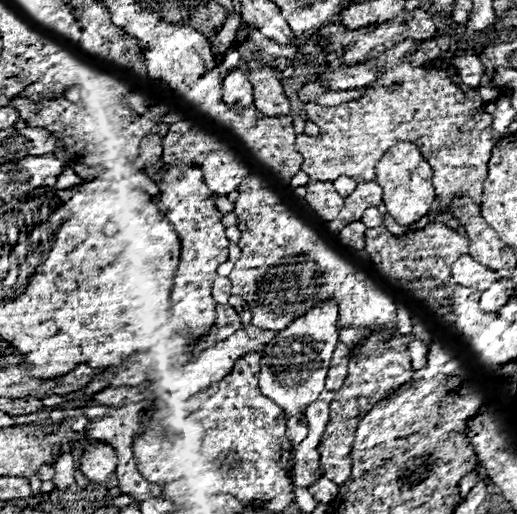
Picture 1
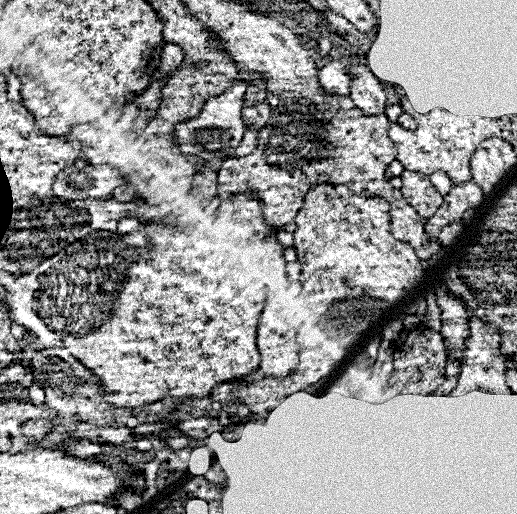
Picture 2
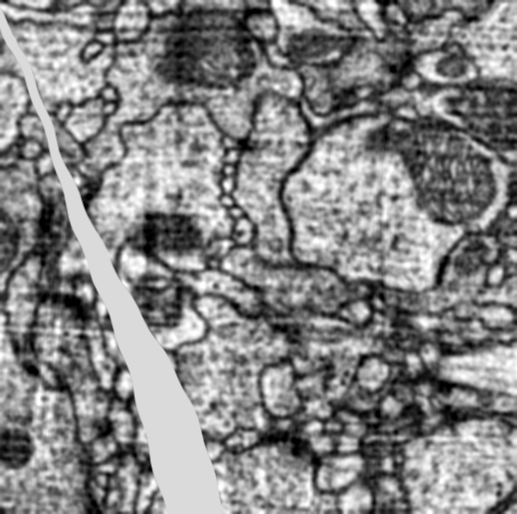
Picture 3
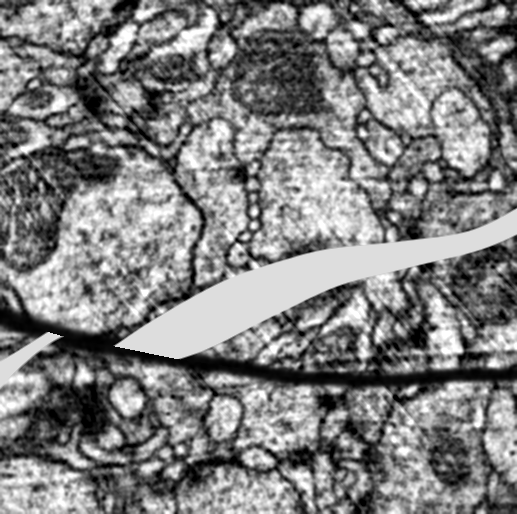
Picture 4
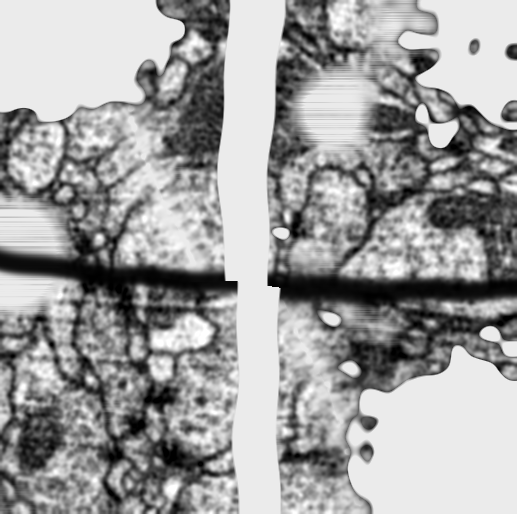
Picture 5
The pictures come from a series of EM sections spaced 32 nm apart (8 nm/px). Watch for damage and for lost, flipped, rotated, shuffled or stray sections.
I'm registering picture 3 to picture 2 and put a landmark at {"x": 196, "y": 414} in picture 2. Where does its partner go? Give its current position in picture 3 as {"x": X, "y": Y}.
{"x": 357, "y": 299}

